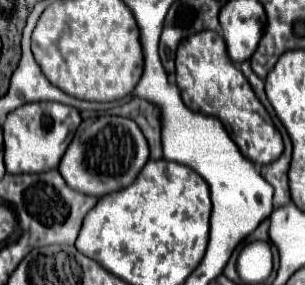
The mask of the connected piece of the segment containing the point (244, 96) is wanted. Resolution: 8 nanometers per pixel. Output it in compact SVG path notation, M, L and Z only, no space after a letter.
M198 32L180 42L176 52L176 82L184 104L208 116L218 118L240 152L254 164L264 166L274 162L284 152L284 142L262 102L256 98L244 74L234 66L226 52L226 42L216 32Z

